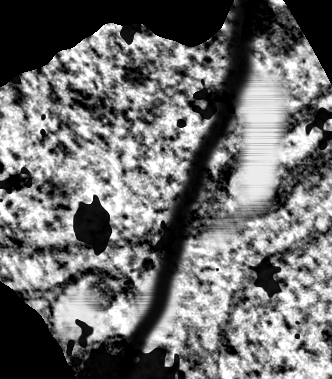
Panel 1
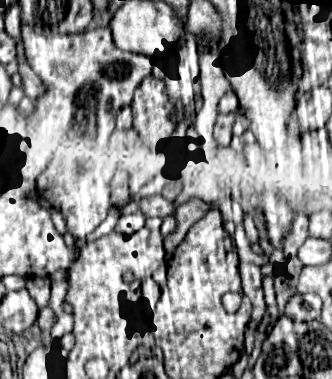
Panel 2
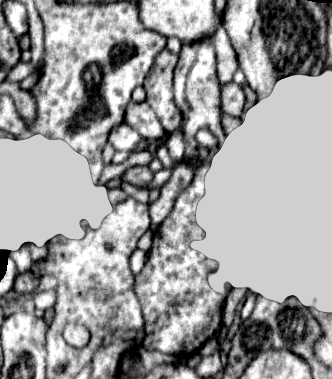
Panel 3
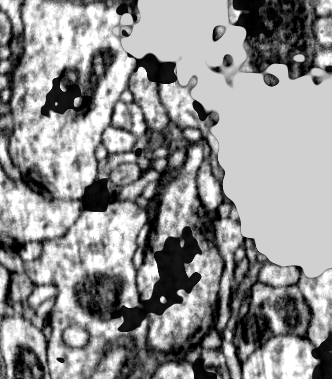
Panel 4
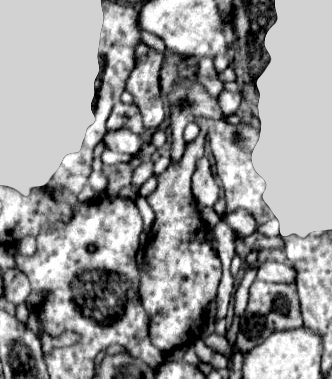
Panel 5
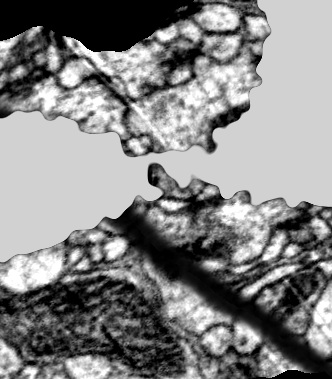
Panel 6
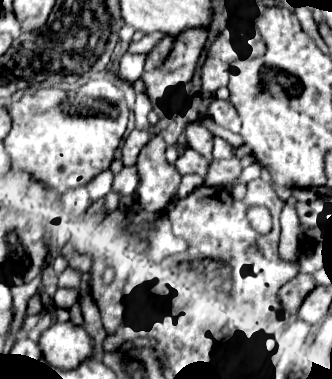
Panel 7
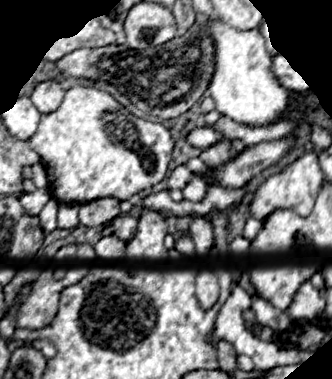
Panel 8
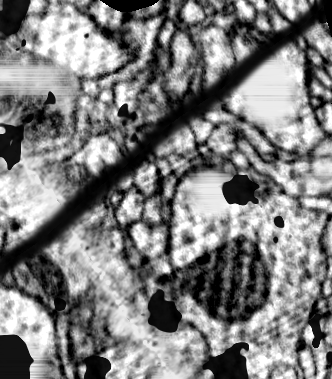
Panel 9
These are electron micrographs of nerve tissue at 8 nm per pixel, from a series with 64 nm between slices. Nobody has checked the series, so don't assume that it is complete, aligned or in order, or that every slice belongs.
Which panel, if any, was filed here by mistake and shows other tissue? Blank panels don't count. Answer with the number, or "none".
1

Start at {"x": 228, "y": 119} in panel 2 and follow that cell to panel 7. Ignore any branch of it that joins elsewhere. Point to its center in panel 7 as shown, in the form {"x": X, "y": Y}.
{"x": 157, "y": 56}

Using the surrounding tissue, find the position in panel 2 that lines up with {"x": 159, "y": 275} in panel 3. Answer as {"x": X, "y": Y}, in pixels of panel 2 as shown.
{"x": 175, "y": 304}

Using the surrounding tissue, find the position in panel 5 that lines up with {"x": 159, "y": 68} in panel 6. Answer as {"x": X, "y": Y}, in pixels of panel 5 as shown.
{"x": 14, "y": 220}

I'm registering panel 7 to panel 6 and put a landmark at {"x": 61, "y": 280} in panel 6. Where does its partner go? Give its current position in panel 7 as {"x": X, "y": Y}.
{"x": 124, "y": 16}

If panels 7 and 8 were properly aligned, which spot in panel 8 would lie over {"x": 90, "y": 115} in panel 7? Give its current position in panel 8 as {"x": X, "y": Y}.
{"x": 129, "y": 146}

